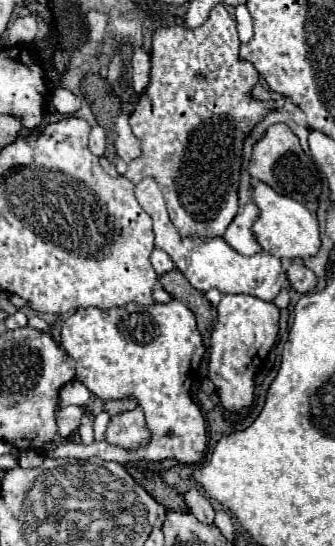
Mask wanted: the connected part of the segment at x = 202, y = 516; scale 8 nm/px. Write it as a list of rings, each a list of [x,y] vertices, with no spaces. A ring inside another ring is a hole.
[[[189,489],[185,495],[185,503],[189,511],[201,521],[201,523],[213,523],[213,507],[205,495],[201,495],[197,489]]]

